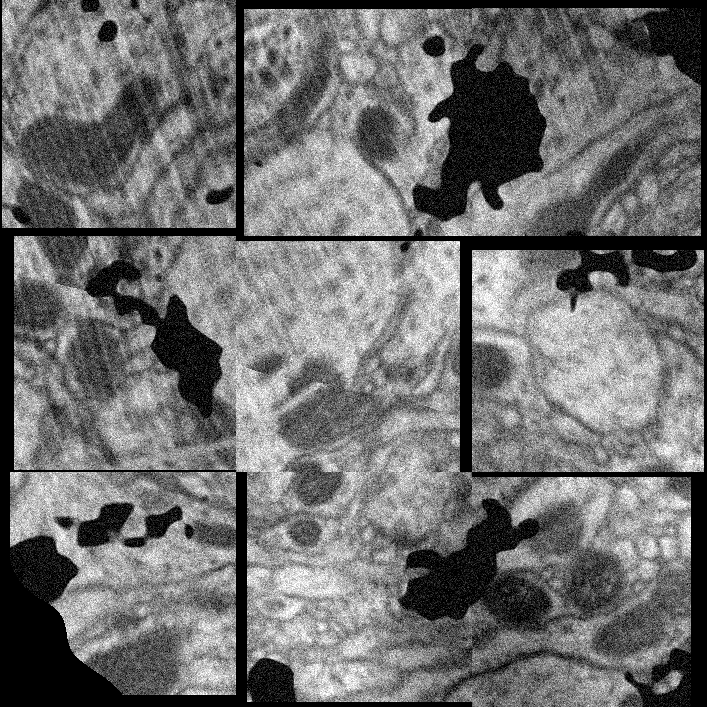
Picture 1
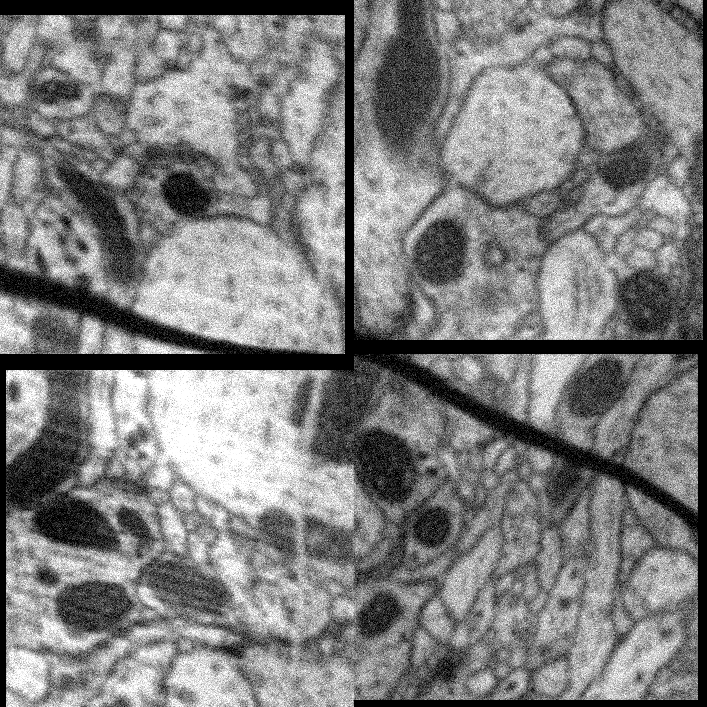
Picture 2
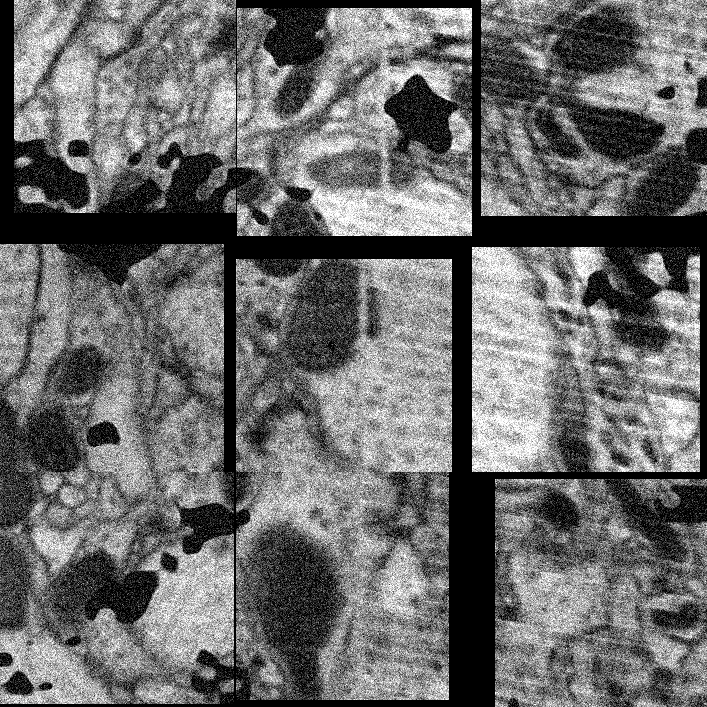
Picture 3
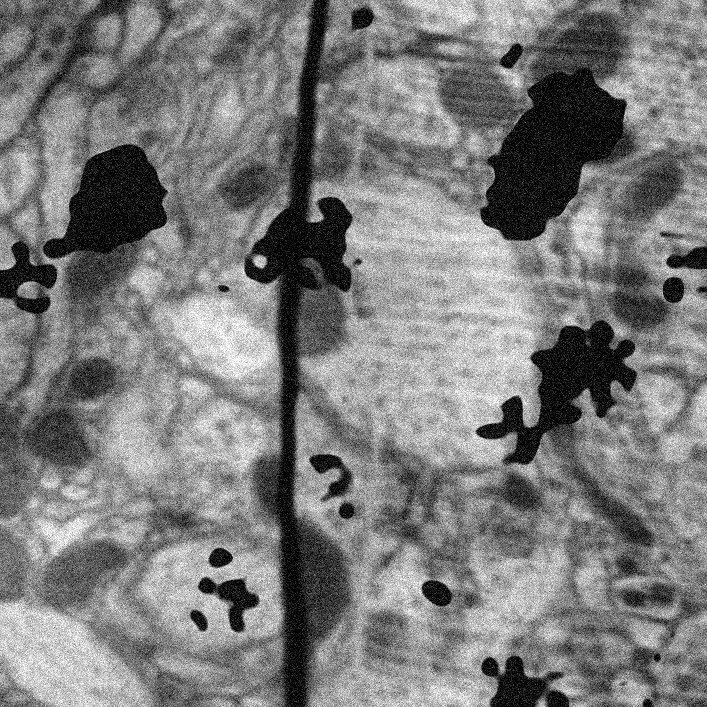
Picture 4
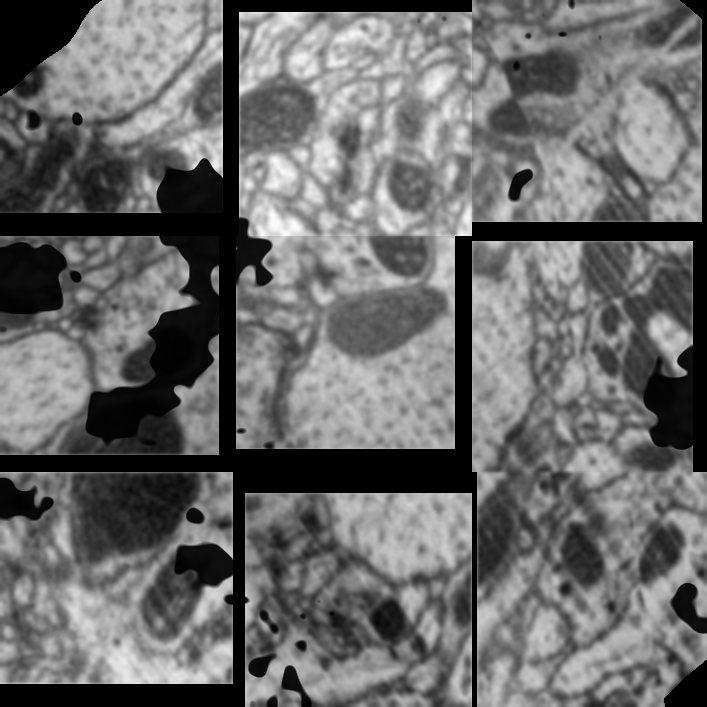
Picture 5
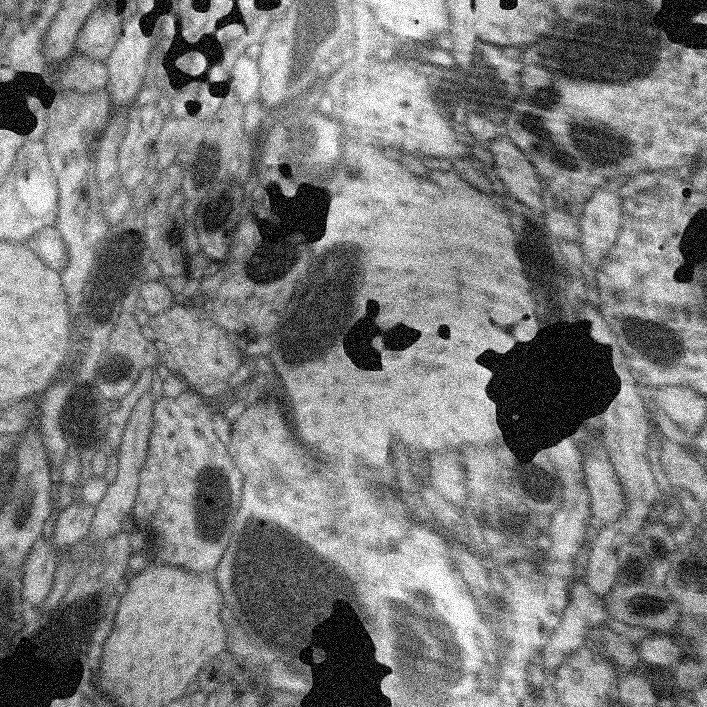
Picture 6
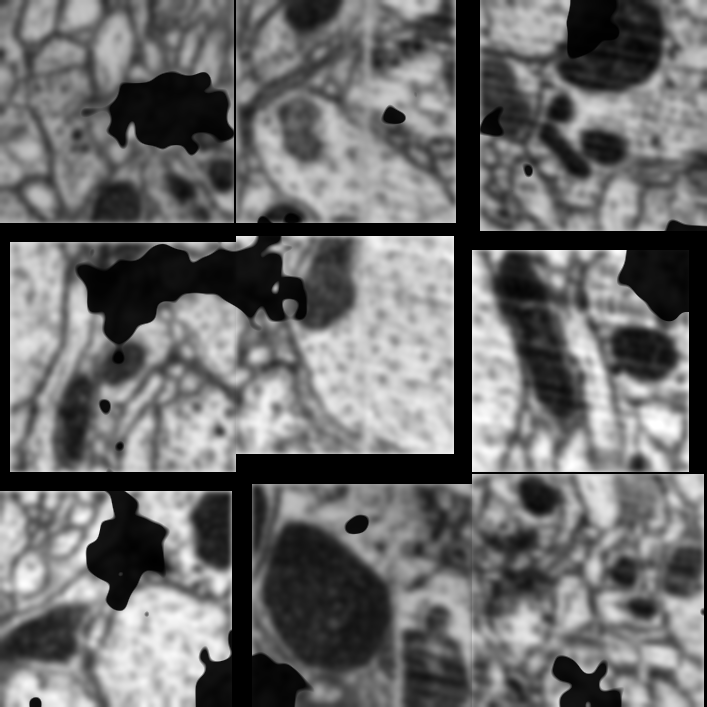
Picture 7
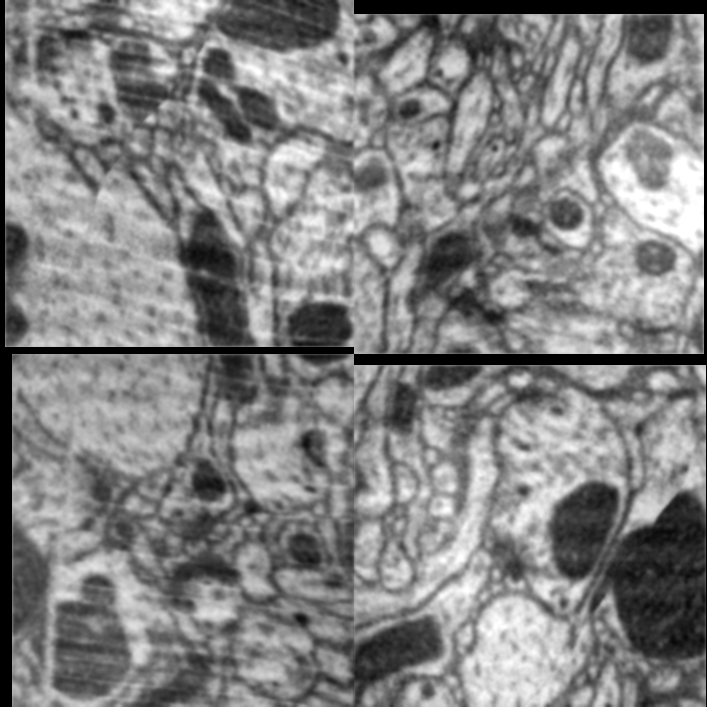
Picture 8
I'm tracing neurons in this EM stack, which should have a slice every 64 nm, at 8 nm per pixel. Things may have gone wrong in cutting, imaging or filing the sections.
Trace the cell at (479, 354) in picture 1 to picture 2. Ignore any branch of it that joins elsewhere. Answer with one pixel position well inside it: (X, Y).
(443, 252)

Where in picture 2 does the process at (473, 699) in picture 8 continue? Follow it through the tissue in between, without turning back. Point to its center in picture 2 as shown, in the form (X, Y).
(516, 132)

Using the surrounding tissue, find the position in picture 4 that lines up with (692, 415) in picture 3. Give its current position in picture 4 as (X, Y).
(680, 395)

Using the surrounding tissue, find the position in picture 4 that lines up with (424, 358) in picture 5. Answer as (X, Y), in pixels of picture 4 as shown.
(379, 300)

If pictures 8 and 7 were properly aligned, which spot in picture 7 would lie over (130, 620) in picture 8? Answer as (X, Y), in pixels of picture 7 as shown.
(471, 652)

